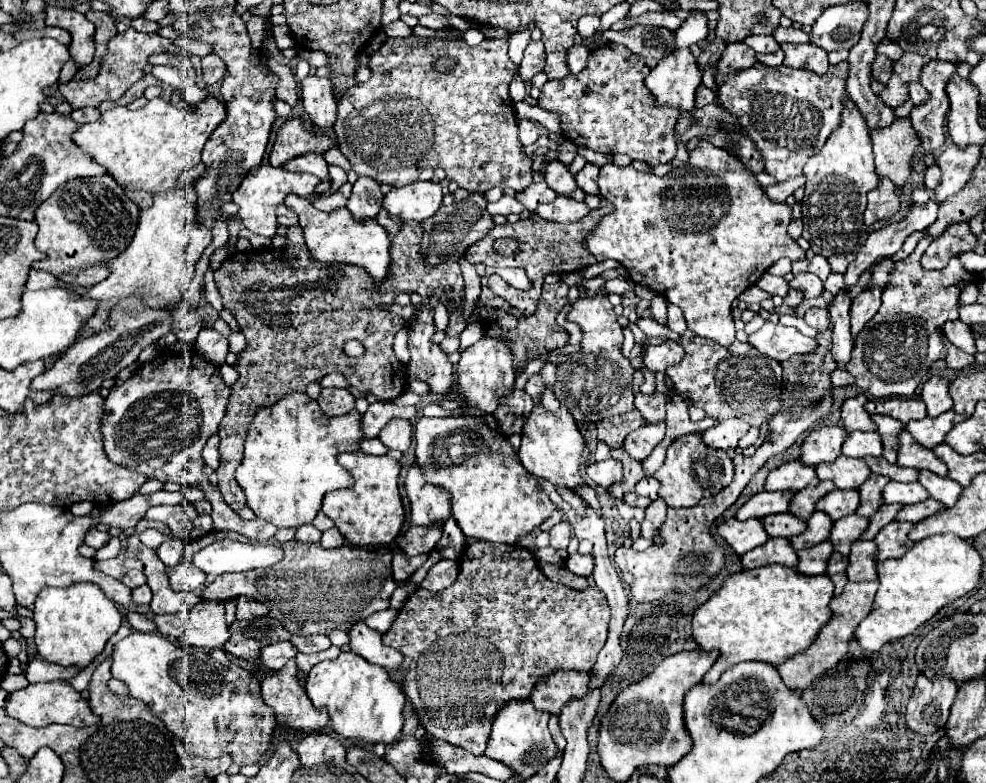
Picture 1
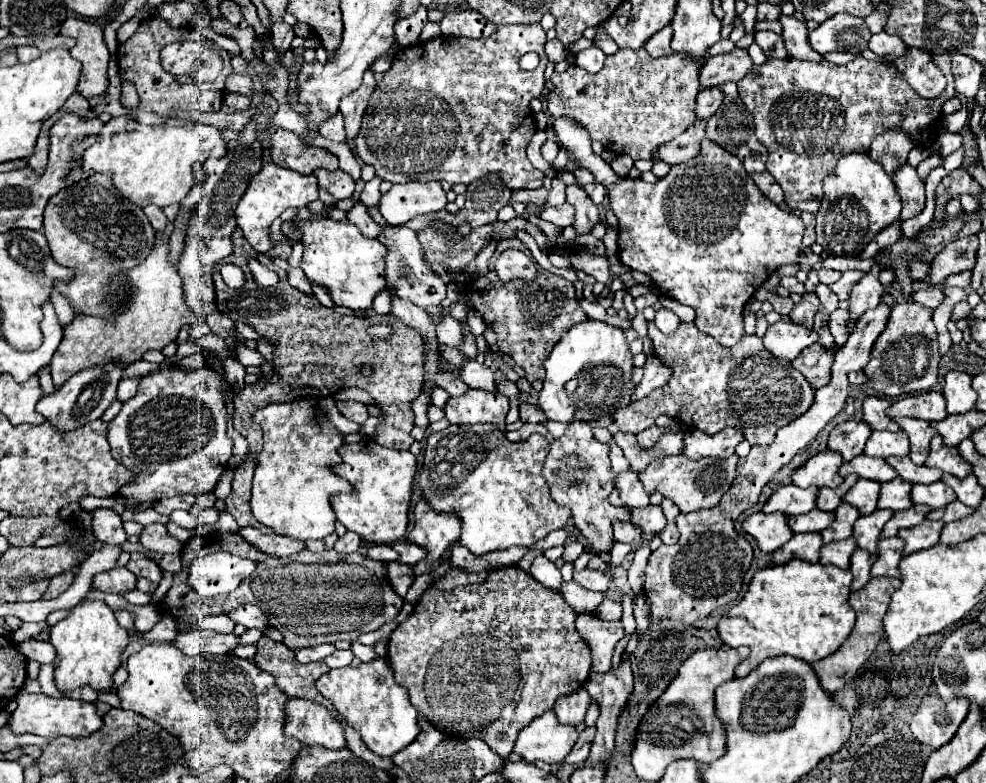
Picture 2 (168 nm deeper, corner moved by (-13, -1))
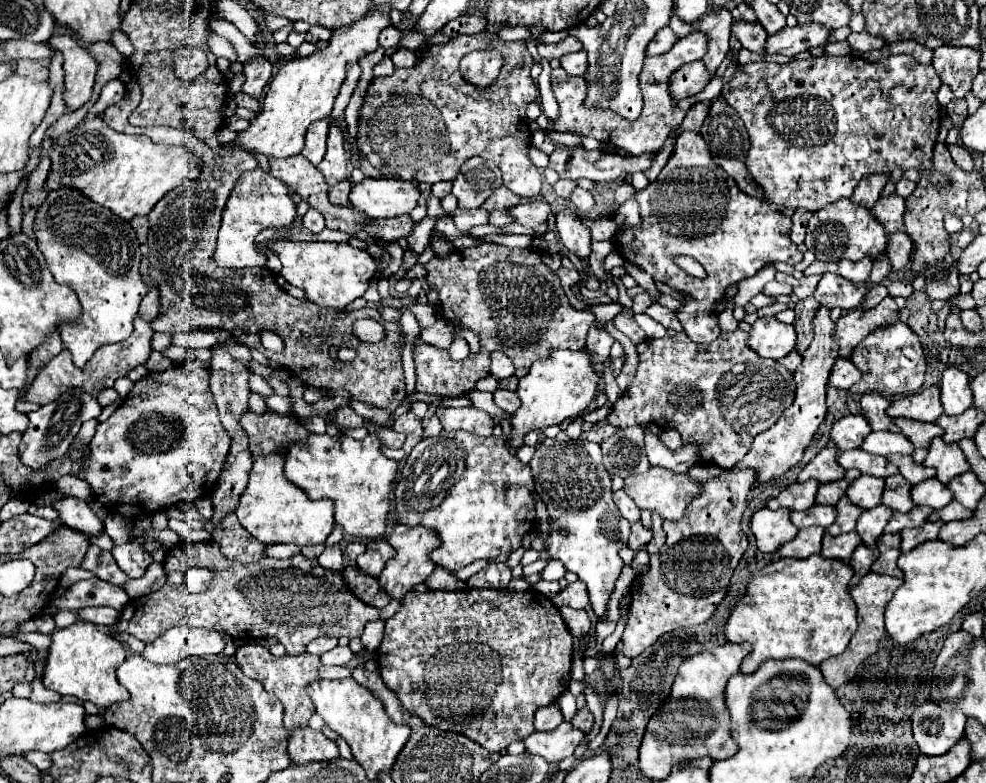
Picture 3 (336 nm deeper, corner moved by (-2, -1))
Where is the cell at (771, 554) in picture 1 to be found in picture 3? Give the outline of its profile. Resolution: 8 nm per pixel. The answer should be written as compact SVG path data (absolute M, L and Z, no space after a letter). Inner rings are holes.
M809 527L801 529L795 539L787 541L777 549L779 557L795 557L795 559L805 559L809 555L815 555L821 551L821 537L825 529L821 527Z

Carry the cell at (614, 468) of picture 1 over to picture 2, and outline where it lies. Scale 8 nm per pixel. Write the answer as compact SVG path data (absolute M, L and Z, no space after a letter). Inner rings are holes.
M632 470L617 474L614 486L620 489L620 498L626 507L648 507L650 497Z

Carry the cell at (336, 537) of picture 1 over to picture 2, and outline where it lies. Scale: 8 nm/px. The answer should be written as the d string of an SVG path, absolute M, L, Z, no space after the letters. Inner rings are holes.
M348 531L344 537L340 537L338 541L336 541L336 545L334 545L334 549L338 551L338 553L356 553L358 549L360 549L360 537L356 535L356 533L352 533L352 531Z

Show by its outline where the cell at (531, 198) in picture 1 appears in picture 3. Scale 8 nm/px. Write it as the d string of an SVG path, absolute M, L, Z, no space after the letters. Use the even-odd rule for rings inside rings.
M499 187L485 203L483 203L483 209L487 211L493 211L493 209L511 209L515 205L521 203L521 197L515 195L513 191L509 191L507 187Z

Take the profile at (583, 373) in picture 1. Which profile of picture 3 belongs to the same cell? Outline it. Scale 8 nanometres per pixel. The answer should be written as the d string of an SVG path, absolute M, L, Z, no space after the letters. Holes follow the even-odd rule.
M583 347L577 351L557 349L533 363L529 373L523 379L519 379L519 387L517 387L521 407L511 419L513 431L507 437L513 447L523 445L525 433L537 431L549 425L557 425L565 417L579 417L581 413L585 413L585 409L589 409L589 405L597 397L597 385L599 385L599 373L595 371L593 359L595 359L595 353Z

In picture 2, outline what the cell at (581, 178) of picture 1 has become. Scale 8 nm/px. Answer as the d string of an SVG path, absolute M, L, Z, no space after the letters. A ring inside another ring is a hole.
M600 183L584 185L584 191L588 193L588 197L590 197L596 205L602 205L602 203L604 203L604 199L606 199L606 189L604 189Z

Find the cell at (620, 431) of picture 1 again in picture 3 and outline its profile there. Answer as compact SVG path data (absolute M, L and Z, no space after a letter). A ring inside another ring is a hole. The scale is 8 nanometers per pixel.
M737 327L735 331L731 331L731 333L729 333L729 331L721 333L721 335L719 335L713 343L709 343L709 345L697 345L697 343L689 341L689 337L687 337L683 331L675 331L675 329L667 329L667 335L661 337L661 339L645 339L643 343L637 345L637 351L639 351L639 369L637 369L637 375L635 375L635 379L633 379L633 385L617 399L617 403L615 403L613 411L611 411L611 415L607 417L607 423L615 425L615 427L621 427L621 429L631 427L631 425L649 425L649 423L659 425L661 429L675 429L675 431L681 433L683 443L701 443L701 461L705 461L705 463L717 463L717 465L721 465L723 469L733 467L735 463L739 463L739 461L745 457L745 453L749 451L749 445L753 443L753 439L755 439L761 431L765 431L765 429L769 429L773 423L777 423L777 419L781 417L781 413L785 411L785 407L791 405L791 403L793 403L793 397L795 397L795 379L793 379L793 375L791 375L783 365L779 365L777 361L759 357L759 355L747 345L747 339L749 339L749 333L741 331L739 327Z

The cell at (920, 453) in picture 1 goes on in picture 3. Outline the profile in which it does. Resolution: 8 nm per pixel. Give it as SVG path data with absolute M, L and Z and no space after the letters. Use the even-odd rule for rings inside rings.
M935 437L929 445L925 467L933 467L937 471L937 479L941 483L949 483L953 477L969 471L969 463L961 453L957 443L945 443L941 437Z

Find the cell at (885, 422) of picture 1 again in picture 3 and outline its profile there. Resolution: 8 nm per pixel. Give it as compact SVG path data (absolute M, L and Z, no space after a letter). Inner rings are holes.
M893 419L893 423L901 429L901 433L913 443L915 451L913 451L913 459L917 463L925 461L927 449L929 449L929 441L937 435L941 435L941 429L933 423L923 423L923 421L913 421L913 419Z

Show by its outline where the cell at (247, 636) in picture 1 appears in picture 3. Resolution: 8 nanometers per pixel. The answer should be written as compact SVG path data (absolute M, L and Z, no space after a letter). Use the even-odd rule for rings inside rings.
M243 645L239 647L239 651L235 653L235 661L239 663L239 667L243 669L243 673L251 679L257 679L263 683L263 687L277 695L277 699L281 699L283 703L283 709L285 709L285 729L287 733L293 731L293 727L305 727L307 721L311 719L311 715L315 713L313 709L313 701L309 699L307 695L307 685L311 681L317 681L319 679L319 657L317 655L309 655L309 653L303 653L303 655L297 655L297 657L291 657L291 655L285 655L285 657L275 657L269 653L269 649L265 647L259 647L259 645Z

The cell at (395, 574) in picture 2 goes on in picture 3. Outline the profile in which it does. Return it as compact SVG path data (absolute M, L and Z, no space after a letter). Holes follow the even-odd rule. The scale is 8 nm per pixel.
M355 565L347 567L343 571L343 577L349 583L349 587L353 587L353 591L357 591L357 595L361 595L361 599L365 599L365 603L369 603L377 609L383 609L391 601L389 593L381 587L377 577L371 577L371 575L359 571L359 567L355 567Z

